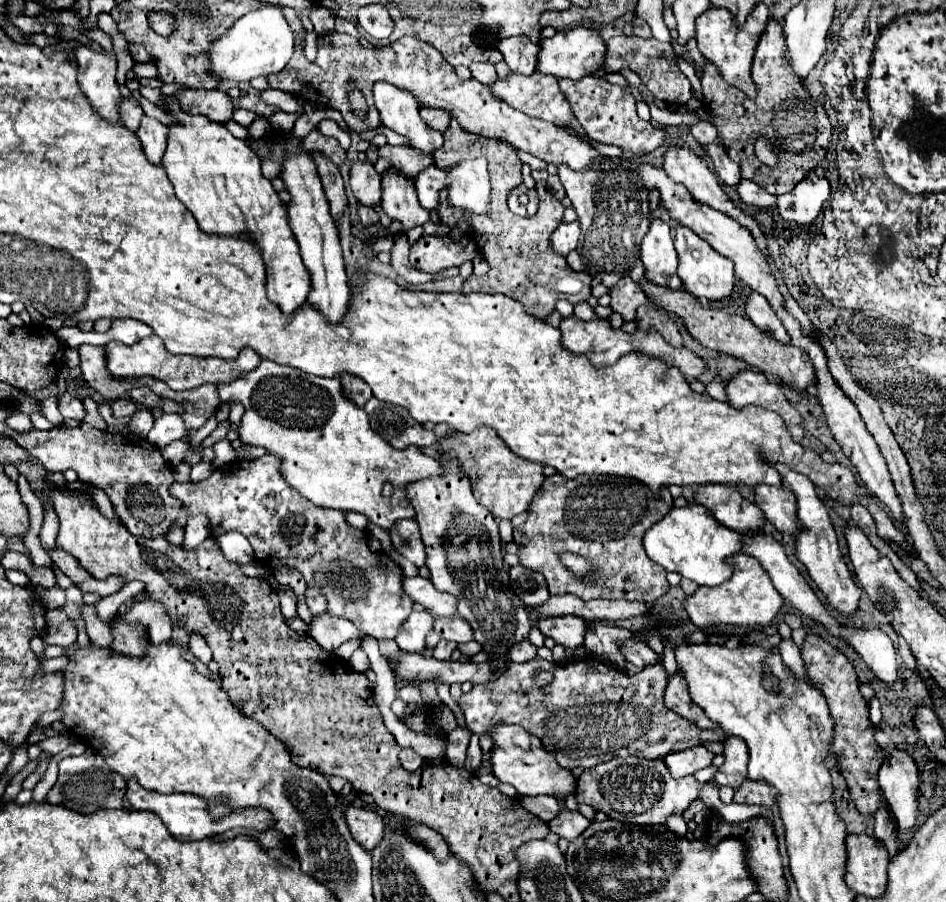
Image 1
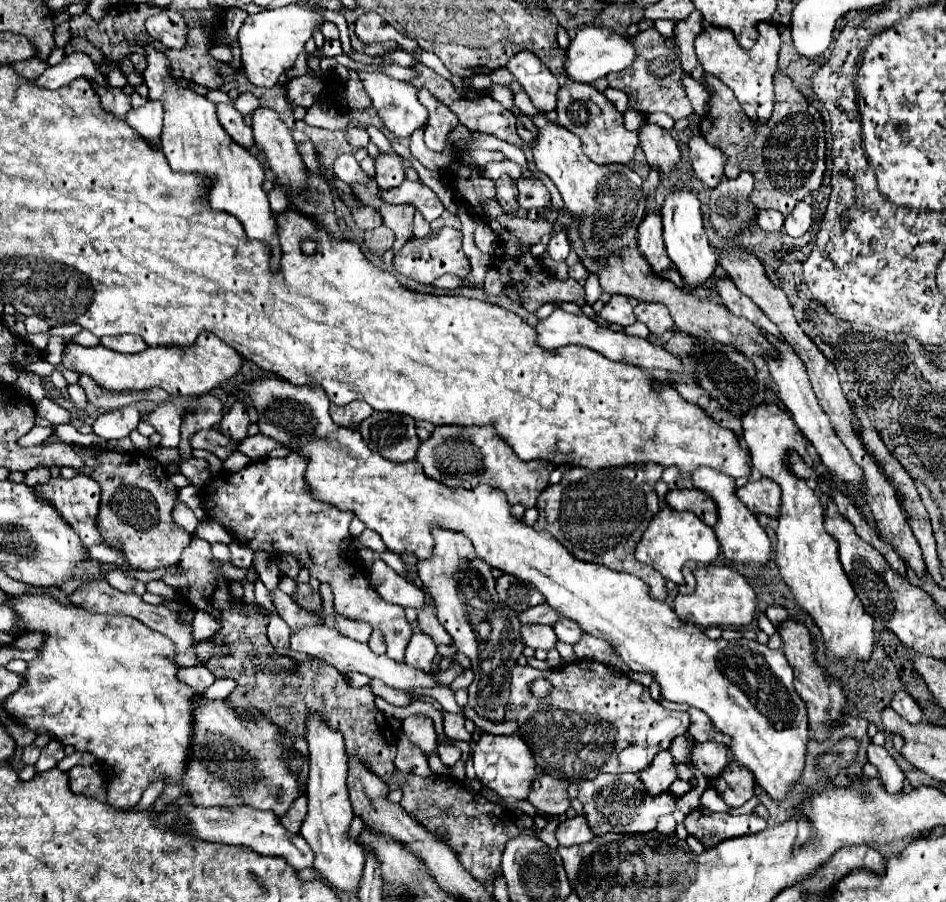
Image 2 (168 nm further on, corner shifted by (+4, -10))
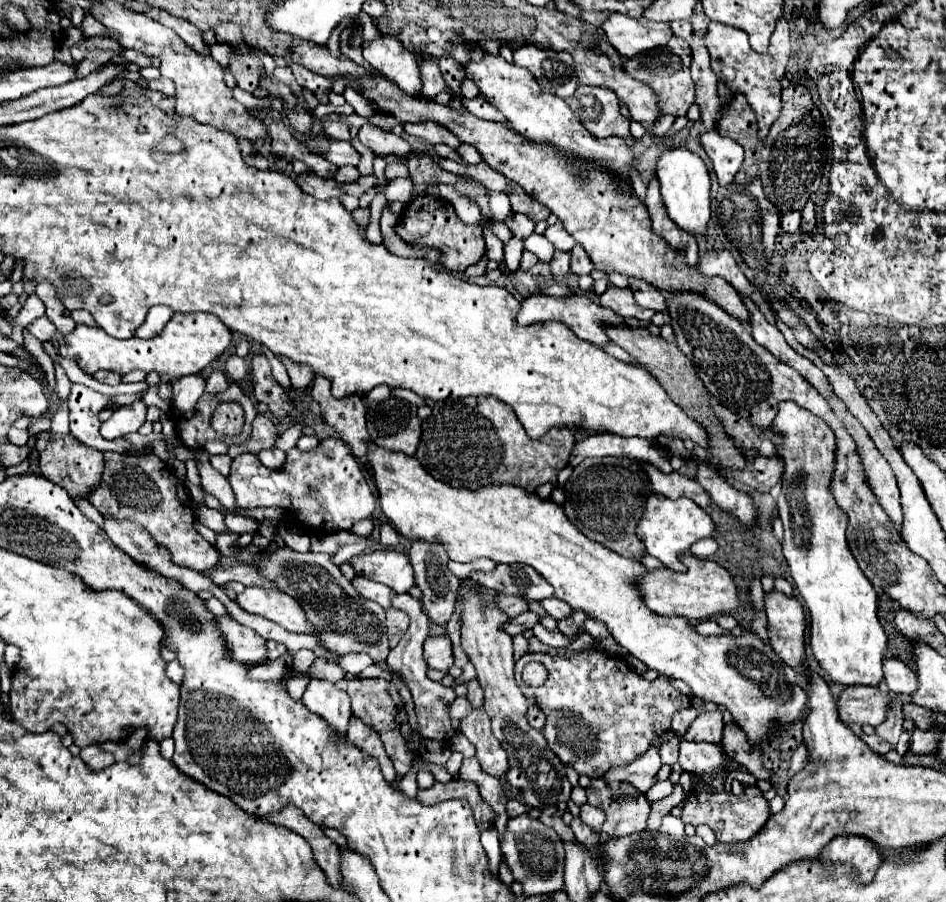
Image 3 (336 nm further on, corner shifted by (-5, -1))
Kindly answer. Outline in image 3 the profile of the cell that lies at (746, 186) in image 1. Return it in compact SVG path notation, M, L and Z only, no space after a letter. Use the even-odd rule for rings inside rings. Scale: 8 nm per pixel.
M791 211L781 215L781 229L787 233L795 233L801 225L801 213L799 211Z

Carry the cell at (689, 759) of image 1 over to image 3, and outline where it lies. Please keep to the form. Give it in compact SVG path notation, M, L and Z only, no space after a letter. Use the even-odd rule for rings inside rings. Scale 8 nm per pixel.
M651 747L647 753L643 753L633 763L609 769L605 773L605 781L625 781L625 783L635 785L641 793L647 793L649 787L655 785L655 777L659 773L661 765L663 763L659 757L659 749Z

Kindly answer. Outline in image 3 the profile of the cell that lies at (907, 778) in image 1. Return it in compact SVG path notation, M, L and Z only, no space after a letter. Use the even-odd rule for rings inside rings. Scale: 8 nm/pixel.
M897 699L897 703L893 703L893 709L891 709L891 713L887 715L887 719L885 719L879 727L875 727L875 733L877 733L883 741L887 741L887 743L891 743L891 745L897 745L901 731L903 731L903 715L901 715L901 703L899 703L899 699Z

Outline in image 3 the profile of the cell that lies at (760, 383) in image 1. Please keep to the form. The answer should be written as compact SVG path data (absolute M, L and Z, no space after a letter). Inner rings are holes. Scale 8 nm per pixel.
M783 401L779 405L777 417L769 429L773 443L777 447L777 457L785 463L785 475L781 481L781 493L777 509L785 527L783 555L787 559L793 583L801 593L809 615L811 615L811 647L819 665L829 673L835 683L841 685L879 685L883 679L883 653L887 649L887 635L877 617L877 595L873 585L867 581L863 571L857 567L849 545L845 541L847 517L837 507L829 493L831 475L835 467L835 433L811 411L795 405L793 401Z

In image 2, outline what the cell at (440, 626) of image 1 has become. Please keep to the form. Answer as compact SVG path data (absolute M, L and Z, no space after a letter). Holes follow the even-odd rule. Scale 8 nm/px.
M426 594L426 606L422 610L418 610L418 628L424 634L428 634L436 644L450 644L450 634L446 634L446 630L438 622L434 604L428 594Z

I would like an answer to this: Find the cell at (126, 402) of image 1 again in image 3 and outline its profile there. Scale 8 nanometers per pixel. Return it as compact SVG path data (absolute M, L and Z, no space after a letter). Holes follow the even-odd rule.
M135 401L131 405L123 405L113 409L109 421L101 425L103 437L123 437L127 433L135 433L145 423L147 405L143 401Z

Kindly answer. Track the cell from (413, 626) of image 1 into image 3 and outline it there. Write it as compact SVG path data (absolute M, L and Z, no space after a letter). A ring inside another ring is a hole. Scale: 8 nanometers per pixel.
M431 635L425 641L423 647L425 661L431 669L447 671L453 665L453 653L451 653L451 639L447 635Z

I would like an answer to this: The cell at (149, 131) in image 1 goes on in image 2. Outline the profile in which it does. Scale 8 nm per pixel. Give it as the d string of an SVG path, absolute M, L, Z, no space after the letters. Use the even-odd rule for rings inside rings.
M148 100L138 108L130 108L130 112L126 114L126 122L150 144L158 144L160 142L158 136L162 132L162 114L164 114L162 104Z

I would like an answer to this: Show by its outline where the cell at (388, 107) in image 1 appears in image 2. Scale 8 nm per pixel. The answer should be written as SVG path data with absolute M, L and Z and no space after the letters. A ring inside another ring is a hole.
M358 70L358 76L360 76L366 92L372 98L372 106L378 110L378 116L384 120L386 132L390 136L406 138L406 136L412 136L414 130L426 126L428 114L426 114L426 108L418 102L418 96L416 96L418 90L414 86L410 86L408 82L396 80L384 72L362 72L362 70Z

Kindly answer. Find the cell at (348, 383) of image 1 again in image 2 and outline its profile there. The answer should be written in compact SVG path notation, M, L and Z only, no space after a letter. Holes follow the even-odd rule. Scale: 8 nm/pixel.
M350 402L350 406L330 406L330 416L338 426L352 426L362 422L374 412L374 408L366 402Z

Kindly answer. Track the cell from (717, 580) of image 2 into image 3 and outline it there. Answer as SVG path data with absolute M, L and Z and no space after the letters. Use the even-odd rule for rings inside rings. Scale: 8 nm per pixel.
M683 555L681 561L687 567L685 573L659 569L659 571L649 571L639 581L639 589L651 611L663 617L685 617L697 623L697 621L705 621L723 613L731 613L733 609L741 605L737 583L731 577L731 573L727 573L727 569L723 569L711 559L697 559L693 555Z

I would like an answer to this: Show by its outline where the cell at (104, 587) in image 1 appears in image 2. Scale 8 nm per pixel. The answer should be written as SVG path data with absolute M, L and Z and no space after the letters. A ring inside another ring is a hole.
M114 570L112 572L112 586L118 588L118 590L122 590L122 592L134 592L138 596L142 596L146 592L146 584L144 582L128 576L122 570Z

